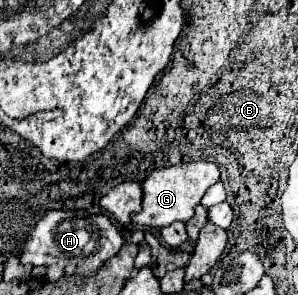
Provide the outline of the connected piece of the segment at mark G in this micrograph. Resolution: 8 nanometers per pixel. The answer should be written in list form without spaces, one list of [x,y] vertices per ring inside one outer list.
[[[209,161],[181,163],[165,169],[157,169],[157,175],[149,175],[143,181],[143,207],[131,219],[139,227],[161,229],[175,221],[189,221],[195,213],[195,205],[201,203],[205,191],[219,181],[219,167]]]

